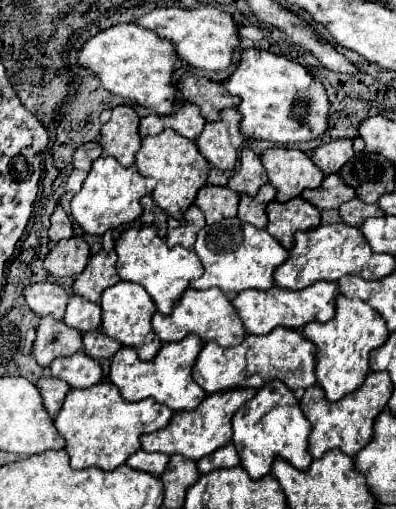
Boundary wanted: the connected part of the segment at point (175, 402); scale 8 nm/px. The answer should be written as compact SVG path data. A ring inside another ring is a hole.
M189 335L175 343L163 343L153 361L139 361L135 349L121 347L111 359L111 383L119 387L125 401L141 401L145 397L153 397L157 403L167 405L173 411L195 409L203 397L207 395L193 379L191 369L203 347L203 341L195 335Z

